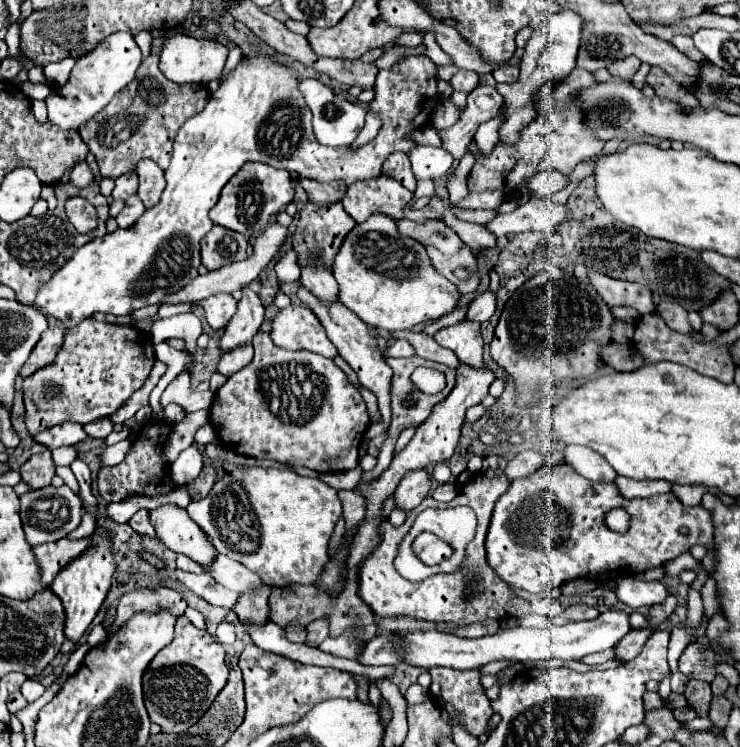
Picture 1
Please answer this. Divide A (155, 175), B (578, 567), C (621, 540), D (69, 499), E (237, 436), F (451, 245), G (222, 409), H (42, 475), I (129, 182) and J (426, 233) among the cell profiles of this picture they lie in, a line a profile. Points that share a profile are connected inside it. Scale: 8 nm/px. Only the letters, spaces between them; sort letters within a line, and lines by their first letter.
A
B C
D
E G
F J
H
I

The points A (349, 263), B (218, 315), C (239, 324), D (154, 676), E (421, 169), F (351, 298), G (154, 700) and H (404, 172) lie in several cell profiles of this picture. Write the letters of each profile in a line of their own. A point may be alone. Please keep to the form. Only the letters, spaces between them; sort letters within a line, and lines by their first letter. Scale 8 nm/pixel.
A F
B
C
D G
E
H

